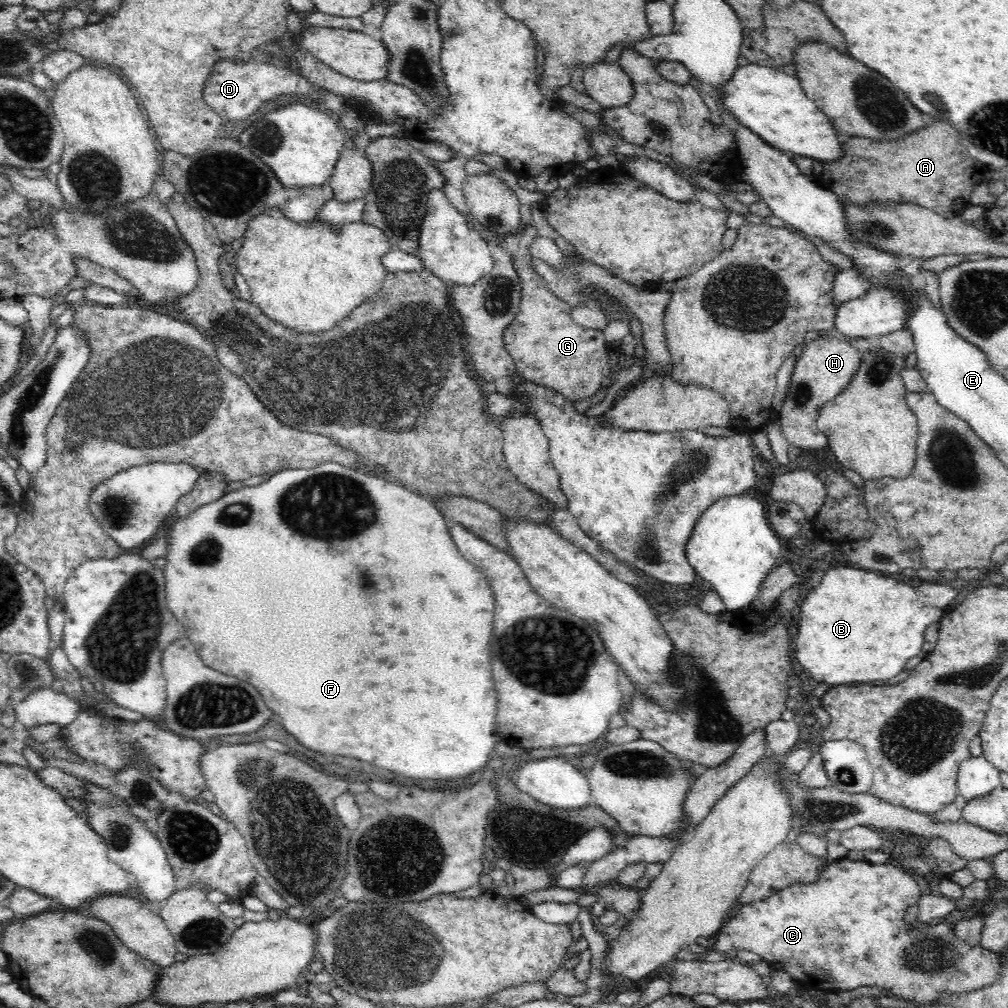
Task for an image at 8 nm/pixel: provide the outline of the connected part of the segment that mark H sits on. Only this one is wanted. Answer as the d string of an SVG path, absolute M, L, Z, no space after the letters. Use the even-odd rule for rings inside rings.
M838 335L821 336L804 345L788 384L786 398L778 411L783 435L790 444L813 455L829 446L827 436L818 428L818 413L823 404L832 401L850 385L863 356L863 353Z

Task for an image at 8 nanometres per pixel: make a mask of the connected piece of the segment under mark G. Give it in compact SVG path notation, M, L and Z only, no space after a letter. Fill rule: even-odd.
M532 224L520 231L517 235L510 232L503 236L503 246L505 251L511 256L514 268L518 273L521 282L521 299L518 314L510 322L510 326L504 330L504 344L508 355L515 362L515 371L528 382L538 386L546 387L556 391L558 395L568 399L568 401L579 402L582 399L588 400L595 396L605 382L605 379L612 375L610 367L609 349L611 343L606 342L606 338L601 330L584 328L576 325L571 317L572 307L562 300L556 293L552 293L546 285L542 276L536 273L532 265L533 256L530 254L530 244L537 236L537 228Z

